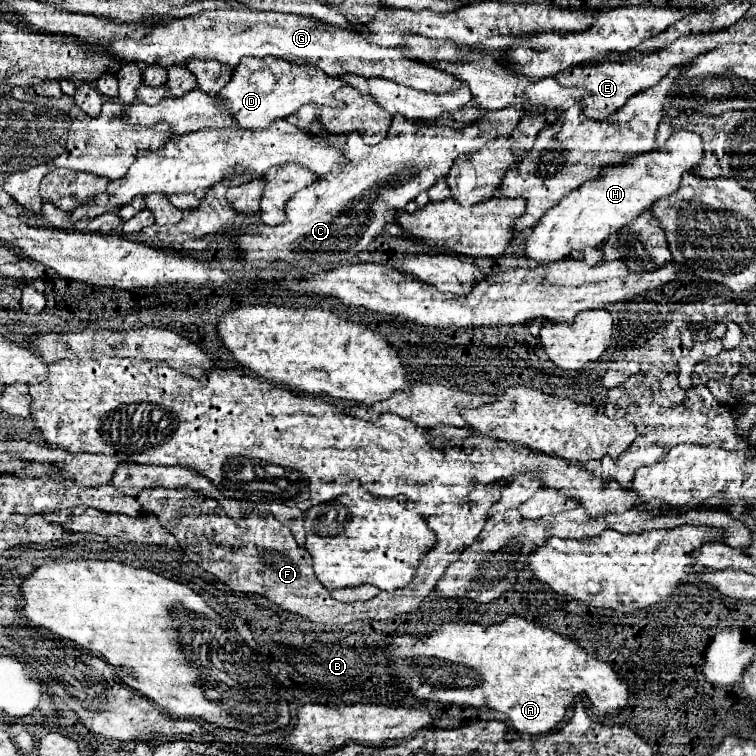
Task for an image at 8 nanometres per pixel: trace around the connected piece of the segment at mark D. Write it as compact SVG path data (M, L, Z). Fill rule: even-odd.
M244 58L236 66L232 80L220 90L230 106L230 114L242 128L268 128L278 118L288 118L298 112L302 104L320 104L334 108L334 92L342 86L340 78L326 76L320 68L308 64L296 64L280 58Z

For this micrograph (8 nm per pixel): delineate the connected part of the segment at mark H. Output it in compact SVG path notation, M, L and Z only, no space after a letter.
M678 130L666 140L664 148L630 156L616 166L602 168L596 180L586 180L580 188L566 194L558 206L550 208L540 218L526 240L524 254L532 260L538 260L540 264L548 264L562 260L572 250L584 250L602 244L606 236L618 232L622 226L628 226L632 220L636 220L642 212L650 210L658 198L676 192L682 176L694 172L696 164L702 160L702 154L702 138L696 132Z

